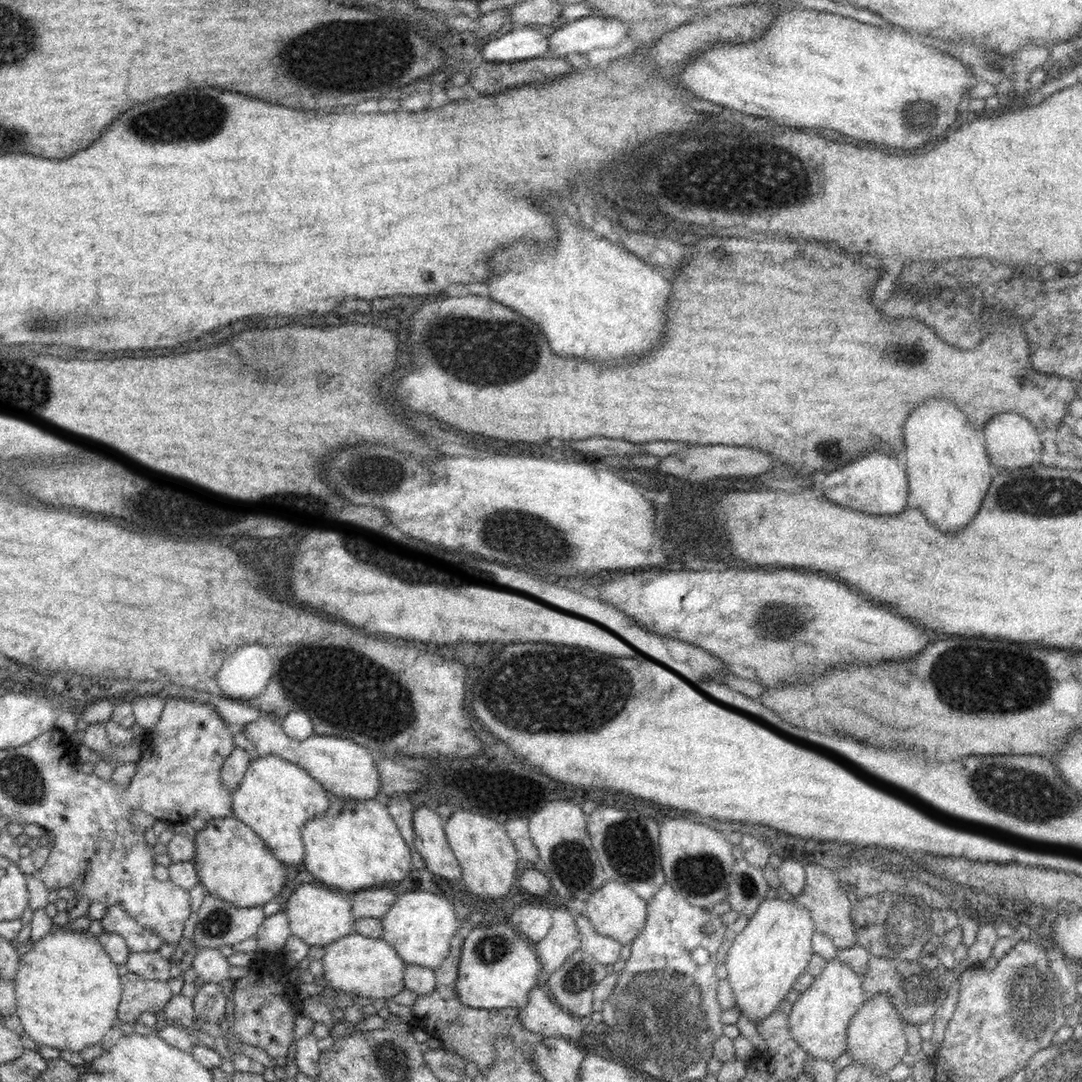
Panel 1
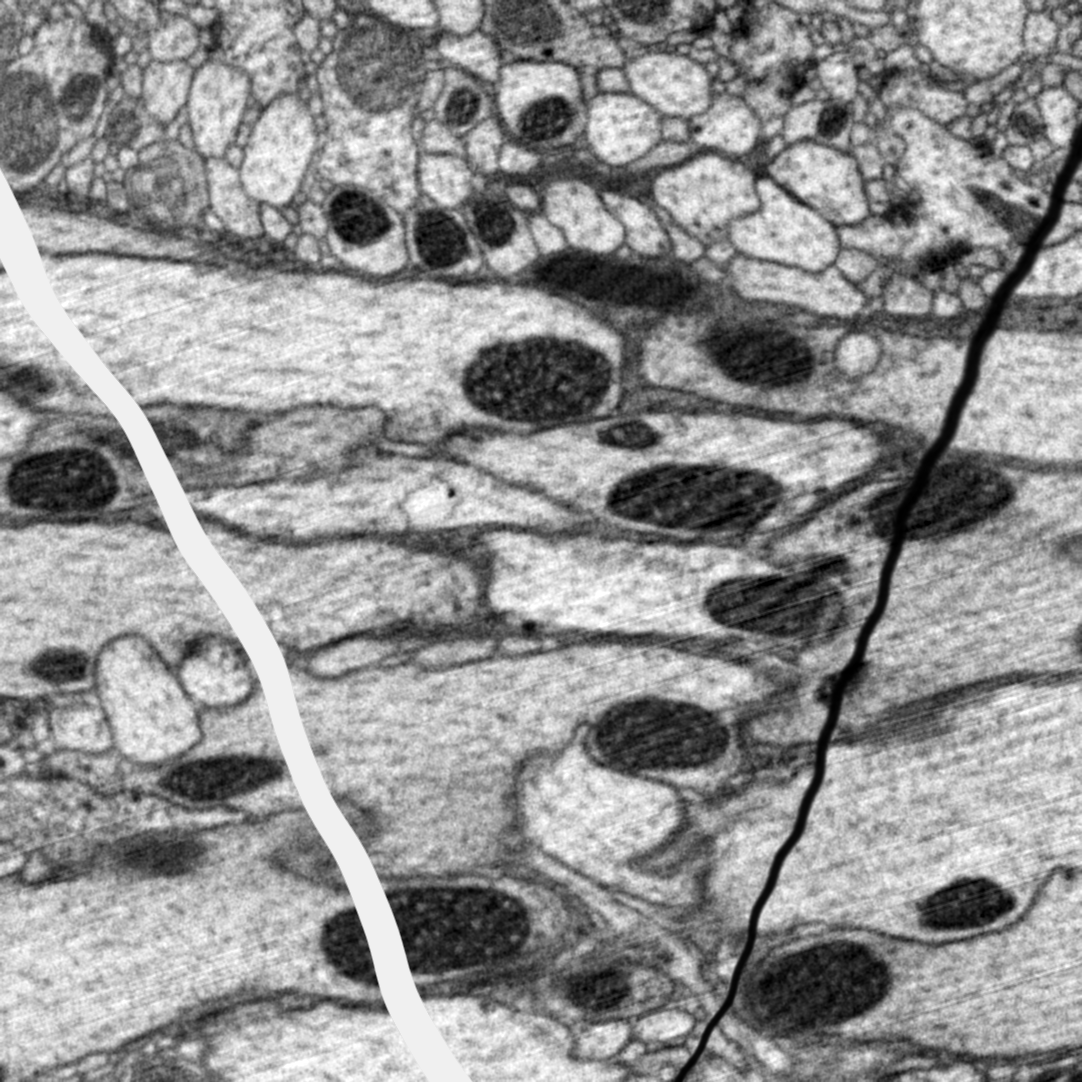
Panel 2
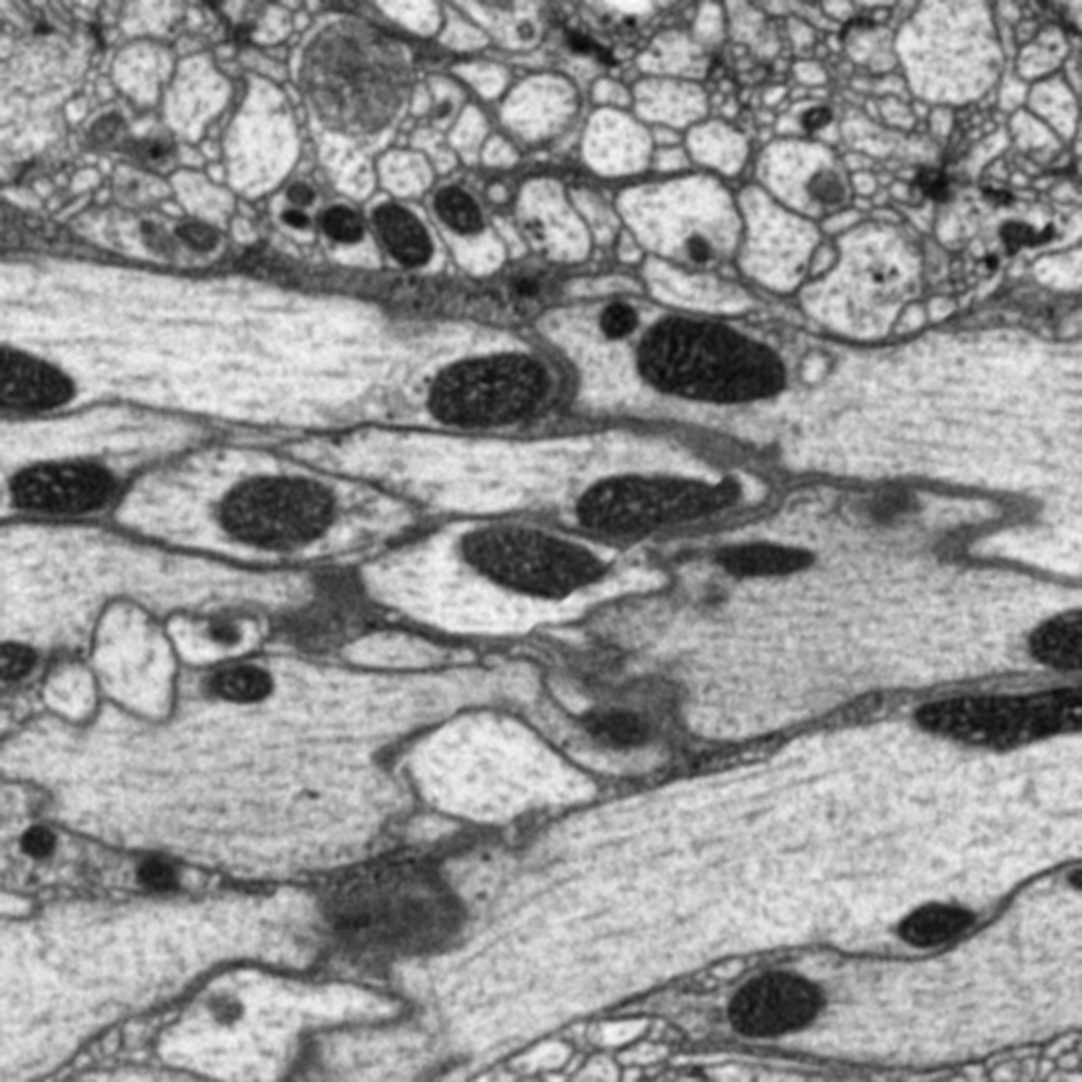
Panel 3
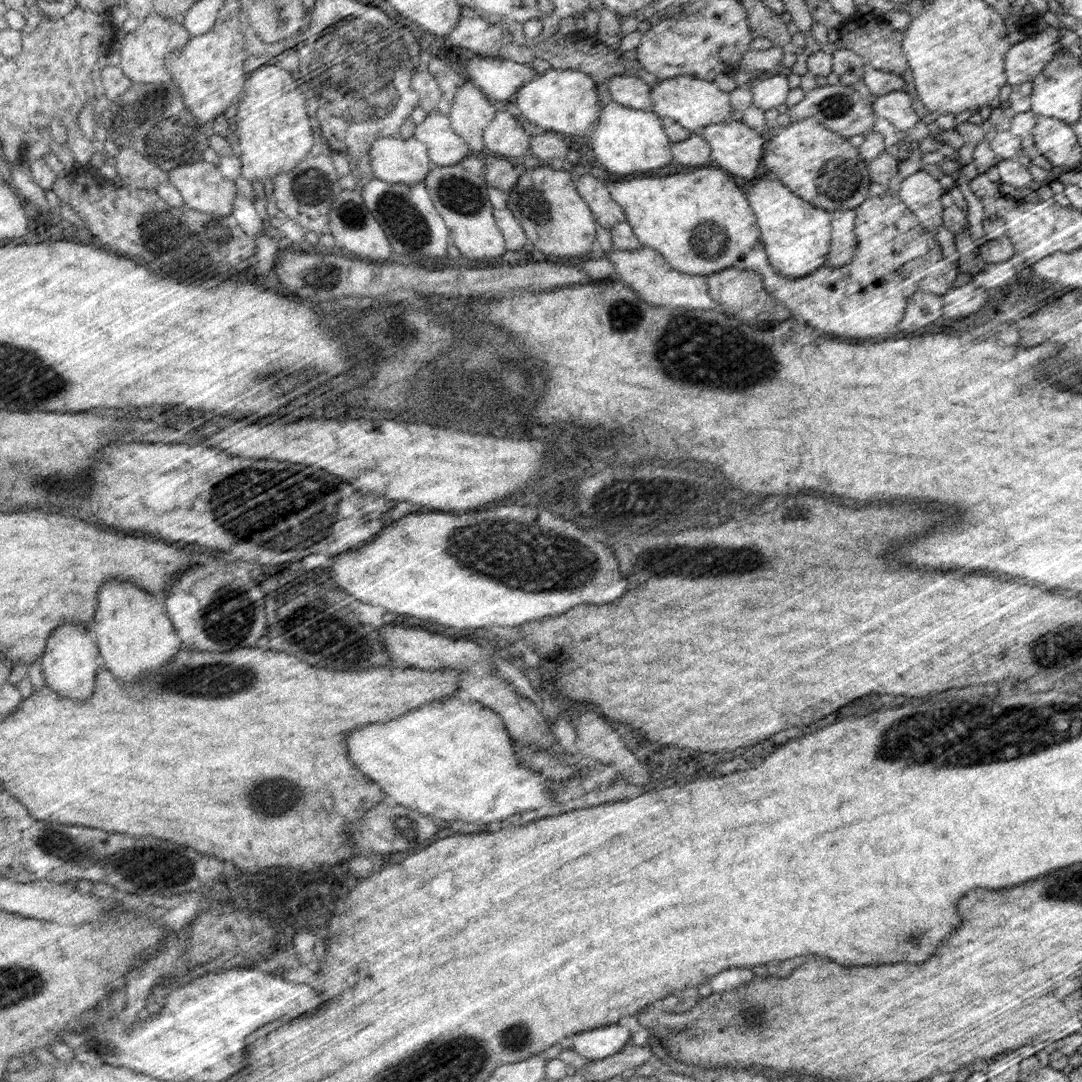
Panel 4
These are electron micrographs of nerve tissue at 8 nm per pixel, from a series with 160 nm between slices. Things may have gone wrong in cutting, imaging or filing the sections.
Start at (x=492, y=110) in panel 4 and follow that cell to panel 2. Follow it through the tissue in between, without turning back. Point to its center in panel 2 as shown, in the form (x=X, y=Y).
(x=483, y=141)

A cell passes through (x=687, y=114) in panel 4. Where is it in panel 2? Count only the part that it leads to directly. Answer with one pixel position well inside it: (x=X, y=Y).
(x=676, y=87)

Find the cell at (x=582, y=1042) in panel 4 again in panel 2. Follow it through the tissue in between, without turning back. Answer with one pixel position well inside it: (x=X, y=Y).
(x=663, y=1024)

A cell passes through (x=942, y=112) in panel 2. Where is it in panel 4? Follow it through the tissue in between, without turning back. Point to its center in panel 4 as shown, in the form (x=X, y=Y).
(x=896, y=107)

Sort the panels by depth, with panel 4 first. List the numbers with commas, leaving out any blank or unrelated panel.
4, 3, 1, 2

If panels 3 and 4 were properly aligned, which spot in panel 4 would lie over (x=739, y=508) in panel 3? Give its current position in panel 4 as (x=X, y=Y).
(x=732, y=514)

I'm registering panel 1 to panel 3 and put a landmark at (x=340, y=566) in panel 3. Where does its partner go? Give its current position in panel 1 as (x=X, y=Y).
(x=732, y=555)

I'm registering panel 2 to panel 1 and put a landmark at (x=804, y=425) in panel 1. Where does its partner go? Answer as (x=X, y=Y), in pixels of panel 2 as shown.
(x=308, y=691)

